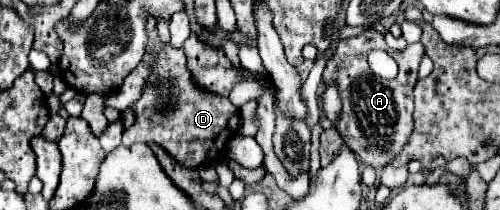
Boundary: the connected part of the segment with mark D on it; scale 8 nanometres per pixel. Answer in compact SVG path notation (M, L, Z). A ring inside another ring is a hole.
M148 17L146 53L154 53L156 61L150 67L150 77L140 99L132 105L136 121L128 131L124 131L122 145L128 147L138 141L156 143L164 147L180 165L190 169L196 169L208 161L222 161L226 157L228 137L232 137L240 127L240 109L232 105L228 97L208 93L196 85L192 73L188 73L184 49L176 49L172 43L162 43L152 17Z

